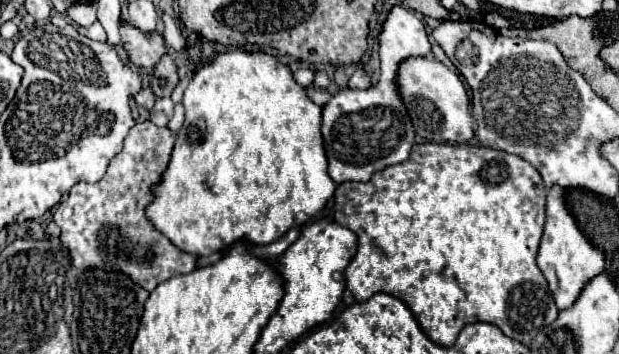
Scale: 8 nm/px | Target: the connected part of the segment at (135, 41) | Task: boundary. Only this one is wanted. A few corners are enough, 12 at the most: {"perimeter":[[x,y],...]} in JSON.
{"perimeter":[[126,23],[120,35],[132,63],[154,67],[166,53],[162,33],[144,39]]}

